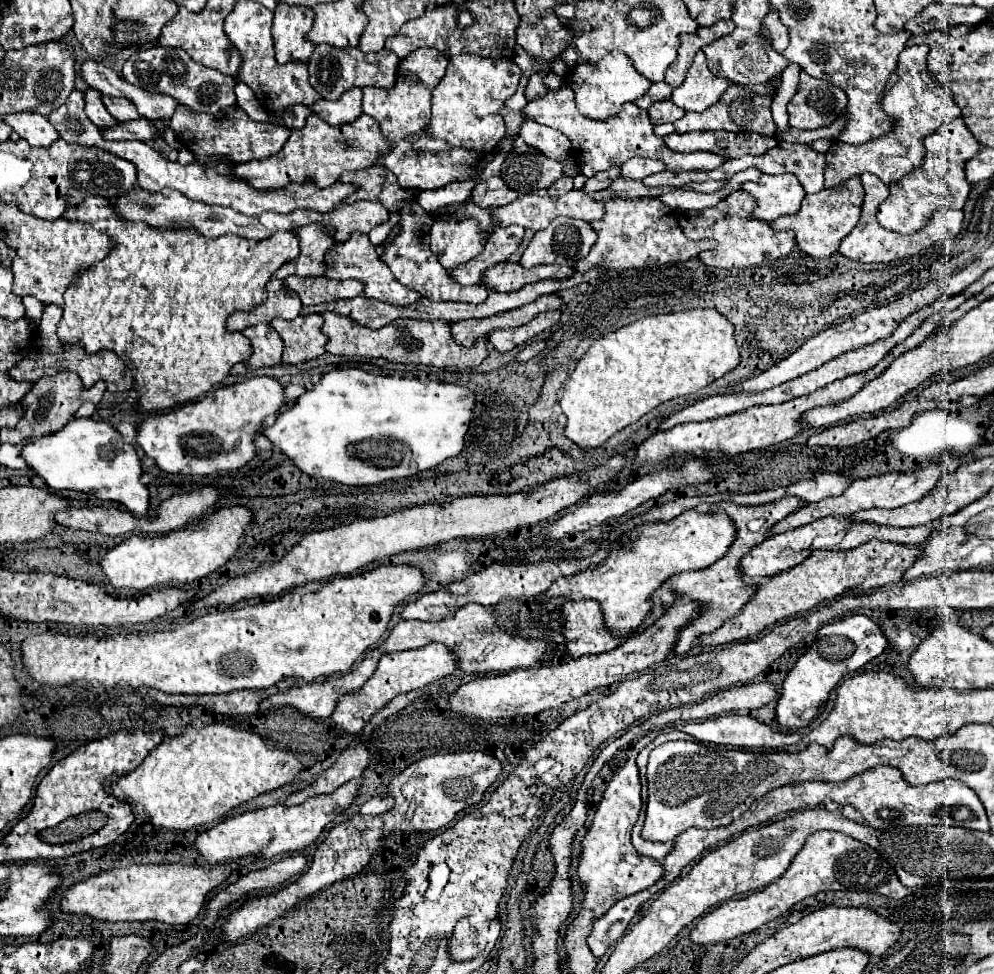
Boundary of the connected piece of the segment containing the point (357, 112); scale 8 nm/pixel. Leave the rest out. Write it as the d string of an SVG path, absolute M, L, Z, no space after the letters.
M346 91L342 99L330 103L320 99L312 105L312 111L330 125L346 125L362 115L362 91Z

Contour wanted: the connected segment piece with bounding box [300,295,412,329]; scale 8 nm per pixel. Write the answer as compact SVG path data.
M358 295L352 299L338 299L332 303L320 303L320 305L312 305L312 307L302 307L300 315L308 315L308 313L322 315L326 311L332 311L336 315L344 315L344 317L352 319L354 323L368 327L368 329L380 329L390 321L412 315L410 307L398 307L398 305L366 299L364 295Z

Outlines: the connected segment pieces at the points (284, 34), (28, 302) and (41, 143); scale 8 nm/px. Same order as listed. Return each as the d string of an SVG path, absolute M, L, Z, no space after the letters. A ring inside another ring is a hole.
M282 3L274 11L272 39L276 49L278 65L300 61L308 63L314 45L306 39L314 21L314 13L308 7L282 7Z
M24 297L24 305L26 305L26 315L32 323L40 325L40 317L42 317L42 311L44 311L44 305L38 303L38 299L30 299L30 297Z
M22 111L16 115L6 115L4 121L34 147L50 147L58 139L58 133L44 115Z

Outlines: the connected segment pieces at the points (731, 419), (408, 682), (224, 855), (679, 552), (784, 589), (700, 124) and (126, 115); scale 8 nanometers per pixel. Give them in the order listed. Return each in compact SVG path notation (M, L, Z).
M942 311L938 315L932 315L930 319L926 319L926 323L922 323L922 327L918 327L914 331L914 335L910 335L910 339L906 339L906 343L900 343L894 351L890 351L890 355L882 363L878 363L870 371L866 371L862 375L848 375L846 379L838 379L838 381L834 381L834 383L830 383L826 387L820 387L820 389L812 391L810 395L804 395L804 397L798 397L798 399L792 399L792 401L786 401L786 403L780 403L780 405L756 405L756 407L738 411L734 415L716 417L716 419L708 419L708 421L700 421L700 423L676 425L670 431L668 429L666 431L658 431L658 433L654 433L652 437L648 437L638 447L636 459L634 459L634 469L644 467L646 463L660 463L660 461L664 461L670 455L680 455L680 457L688 457L688 455L708 457L704 453L716 451L716 453L722 453L724 457L734 457L734 455L742 455L742 453L748 453L748 451L754 451L754 449L766 449L768 445L776 445L776 443L782 443L786 439L792 439L792 437L796 437L798 433L802 433L806 429L806 425L800 421L800 417L806 411L810 411L814 407L836 405L836 403L842 403L842 401L850 399L866 383L870 383L872 379L880 377L890 367L890 363L896 357L900 357L902 353L906 353L906 351L922 345L930 337L942 335L948 329L948 325L954 323L954 321L956 321L956 317L954 315L948 315L946 311Z
M430 643L420 649L384 655L378 663L376 673L366 681L366 685L360 691L356 691L354 695L344 695L338 701L338 707L334 709L334 715L330 719L348 733L360 733L364 729L364 725L370 721L370 717L376 715L380 709L384 709L396 695L426 687L436 679L452 675L456 669L458 669L456 655L442 643Z
M358 777L358 779L338 787L338 791L334 791L330 795L318 795L318 797L312 797L294 807L286 807L280 803L274 807L256 809L256 811L226 819L220 825L212 827L210 831L198 835L196 849L212 865L224 863L224 861L236 861L246 855L262 855L268 859L274 855L300 851L300 849L312 845L320 837L320 833L326 829L326 825L332 823L336 819L336 815L340 815L342 811L346 811L352 805L354 797L358 795L360 785L362 785L362 779Z
M688 509L672 521L644 523L630 533L630 539L618 539L604 563L586 567L582 573L558 579L556 595L576 595L596 599L602 605L606 627L614 633L628 635L636 631L654 607L652 595L672 575L682 571L706 569L722 559L736 539L736 527L724 511Z
M872 539L862 547L850 551L814 551L814 555L794 567L794 571L786 571L786 575L776 575L768 583L762 583L762 591L758 591L754 599L750 599L740 615L724 621L724 625L706 635L706 639L702 639L698 647L716 647L746 639L764 631L772 623L778 623L800 611L808 611L822 601L832 601L848 589L862 587L864 591L868 591L874 587L882 587L884 583L902 581L904 573L914 565L918 555L922 555L922 549L918 545L902 545L878 539Z
M772 78L766 81L773 90L772 95L756 95L746 87L740 85L730 85L724 95L720 97L718 103L714 103L714 107L710 107L710 111L706 113L686 113L682 119L678 119L674 123L676 133L688 133L688 131L702 131L702 129L722 129L722 131L750 131L750 133L760 133L760 135L774 135L776 133L776 123L772 119L770 113L770 103L776 94L780 84L780 78Z
M102 95L102 103L108 109L108 113L114 115L118 121L132 121L140 117L138 111L134 111L134 103L130 103L128 99L116 99L116 97Z

